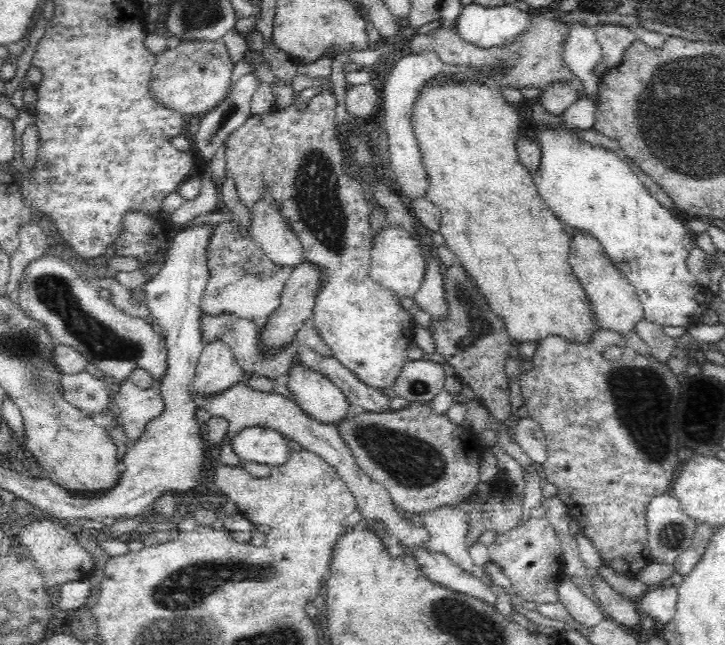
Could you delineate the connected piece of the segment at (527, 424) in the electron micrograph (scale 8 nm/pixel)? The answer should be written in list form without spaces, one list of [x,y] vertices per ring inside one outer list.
[[[529,417],[516,422],[514,439],[519,447],[530,457],[530,460],[540,467],[548,458],[545,434],[541,426]]]

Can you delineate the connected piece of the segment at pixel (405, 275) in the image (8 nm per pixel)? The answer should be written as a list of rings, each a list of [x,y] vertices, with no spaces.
[[[386,224],[375,234],[372,241],[369,275],[379,285],[398,296],[413,298],[426,274],[426,259],[420,241],[414,239],[408,231],[398,226],[386,226]]]

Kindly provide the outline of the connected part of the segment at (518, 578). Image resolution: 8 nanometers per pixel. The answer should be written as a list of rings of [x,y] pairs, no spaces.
[[[542,503],[532,508],[530,515],[522,525],[497,535],[496,540],[487,546],[490,561],[498,564],[504,575],[512,582],[516,596],[527,602],[556,604],[558,599],[558,582],[566,575],[564,571],[564,552],[554,527],[548,520],[546,508]]]

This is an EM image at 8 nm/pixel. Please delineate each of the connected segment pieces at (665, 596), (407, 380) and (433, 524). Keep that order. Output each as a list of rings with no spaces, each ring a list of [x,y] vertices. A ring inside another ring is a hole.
[[[671,584],[666,588],[655,586],[641,597],[641,613],[664,626],[675,618],[678,590]]]
[[[426,360],[408,361],[392,386],[392,395],[412,402],[430,402],[444,388],[444,367]]]
[[[444,505],[437,509],[430,509],[420,514],[423,520],[422,526],[429,532],[429,540],[424,544],[432,553],[446,554],[453,560],[456,566],[478,577],[486,586],[491,584],[491,578],[483,567],[475,566],[466,545],[466,532],[468,532],[468,513],[462,511],[458,505]]]

